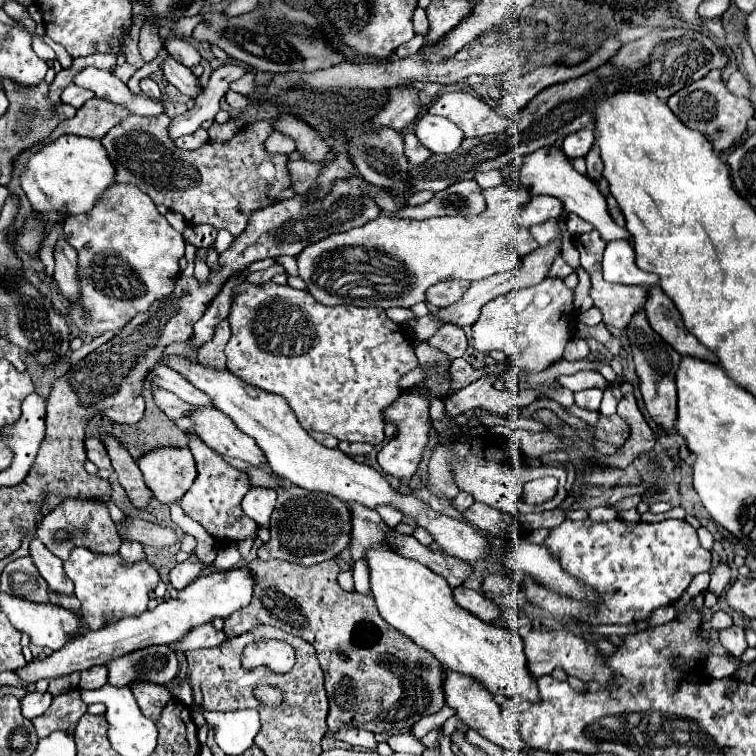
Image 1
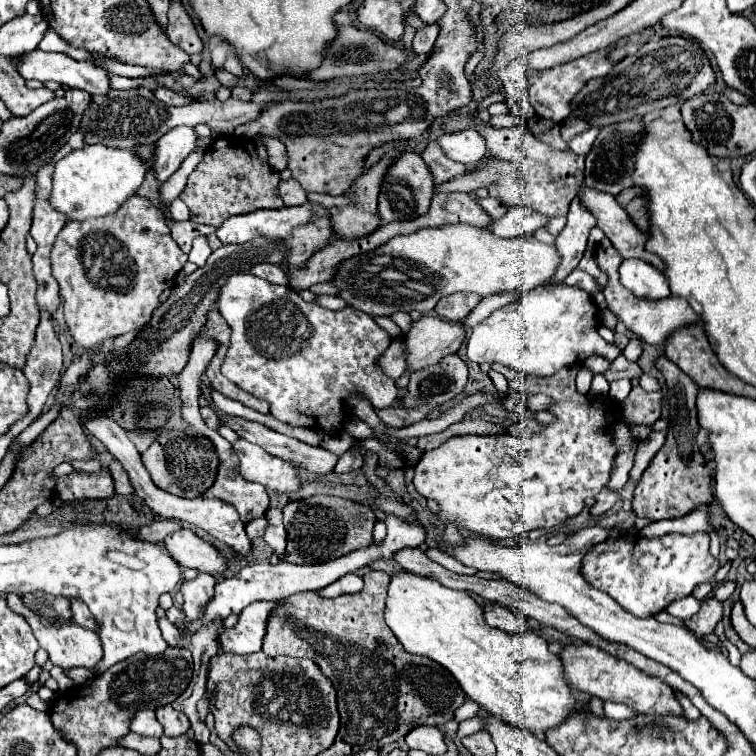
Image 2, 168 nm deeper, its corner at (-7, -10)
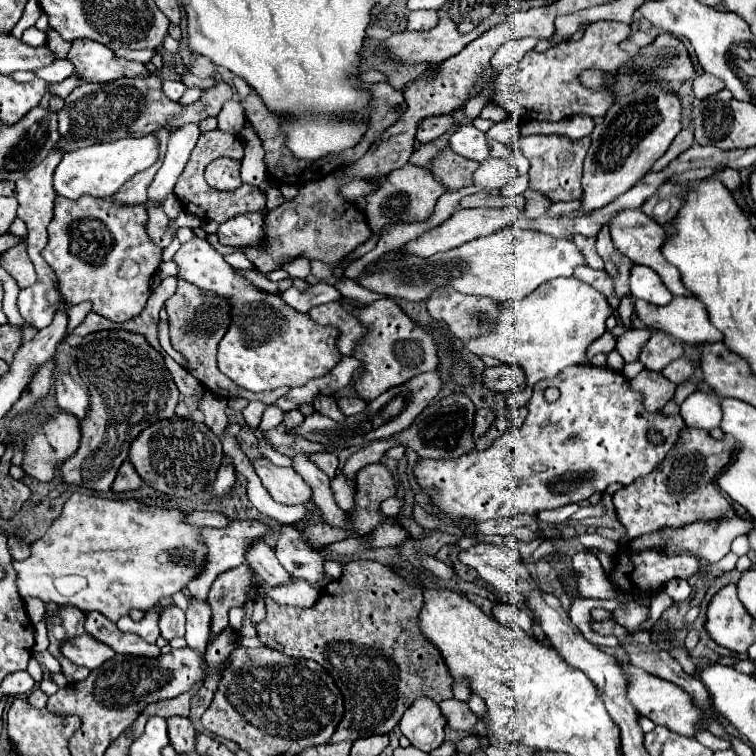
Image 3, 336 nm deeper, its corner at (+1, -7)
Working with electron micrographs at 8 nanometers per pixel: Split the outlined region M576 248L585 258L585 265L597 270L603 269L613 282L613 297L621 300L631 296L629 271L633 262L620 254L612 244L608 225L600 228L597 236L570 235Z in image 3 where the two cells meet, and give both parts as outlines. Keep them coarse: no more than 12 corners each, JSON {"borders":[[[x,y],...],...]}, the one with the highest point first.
{"borders":[[[608,225],[596,247],[613,282],[613,297],[631,296],[633,262],[616,250]],[[570,235],[585,258],[597,270],[604,262],[598,255],[597,236]]]}

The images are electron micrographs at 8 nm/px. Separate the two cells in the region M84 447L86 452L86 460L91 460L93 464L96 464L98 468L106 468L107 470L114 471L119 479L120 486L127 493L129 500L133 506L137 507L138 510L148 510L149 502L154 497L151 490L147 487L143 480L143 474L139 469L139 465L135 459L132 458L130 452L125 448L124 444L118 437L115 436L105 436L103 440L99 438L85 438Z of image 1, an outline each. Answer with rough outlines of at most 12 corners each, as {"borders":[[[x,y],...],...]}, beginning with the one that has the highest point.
{"borders":[[[105,436],[112,471],[131,504],[147,511],[154,496],[118,437]],[[86,437],[86,460],[112,471],[101,439]]]}

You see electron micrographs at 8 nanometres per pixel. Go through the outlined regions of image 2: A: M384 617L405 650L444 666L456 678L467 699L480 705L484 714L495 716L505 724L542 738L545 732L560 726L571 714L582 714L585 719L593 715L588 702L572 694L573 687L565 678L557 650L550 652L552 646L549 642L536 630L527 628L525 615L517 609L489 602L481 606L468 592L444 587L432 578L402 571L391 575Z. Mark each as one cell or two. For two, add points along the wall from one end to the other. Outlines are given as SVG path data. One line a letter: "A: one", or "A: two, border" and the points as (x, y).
A: two, border (483, 606), (483, 617), (492, 627), (510, 634), (517, 633), (526, 628)

